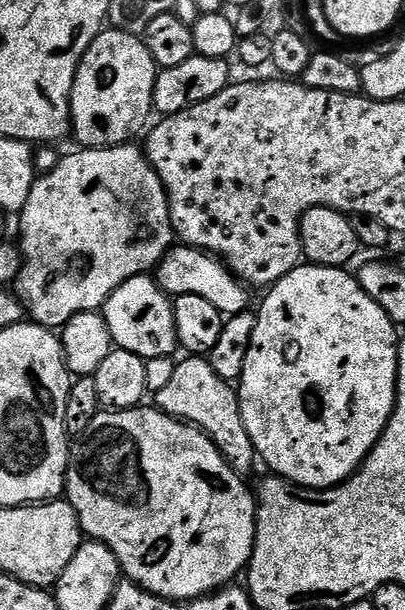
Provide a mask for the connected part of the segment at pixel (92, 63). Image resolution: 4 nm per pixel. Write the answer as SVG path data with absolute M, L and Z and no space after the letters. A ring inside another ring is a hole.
M115 30L101 31L100 35L94 38L94 42L84 51L84 56L80 59L80 65L76 71L74 78L74 86L72 87L72 118L70 121L70 132L74 137L76 135L77 145L85 148L111 148L117 144L123 144L133 139L132 135L140 128L140 123L147 118L148 115L153 115L154 109L152 106L152 95L154 94L154 86L156 85L156 73L158 69L154 58L150 54L150 50L146 50L143 39L139 36L131 36L125 32Z

